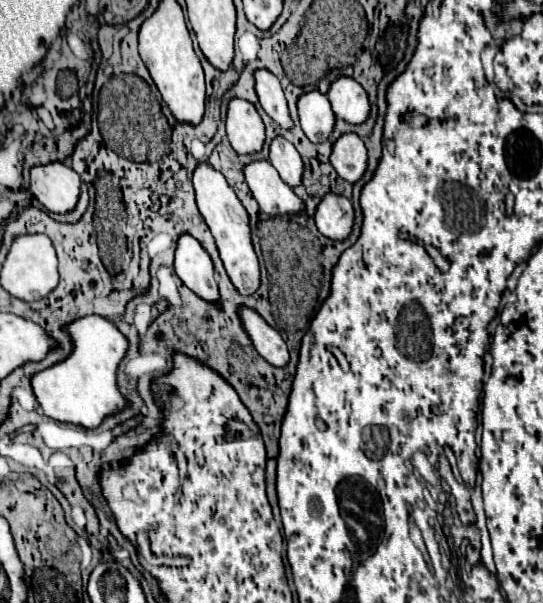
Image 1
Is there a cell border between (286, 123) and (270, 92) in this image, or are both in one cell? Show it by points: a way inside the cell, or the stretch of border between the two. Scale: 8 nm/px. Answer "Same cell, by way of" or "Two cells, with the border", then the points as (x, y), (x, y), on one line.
Same cell, by way of (281, 108)

